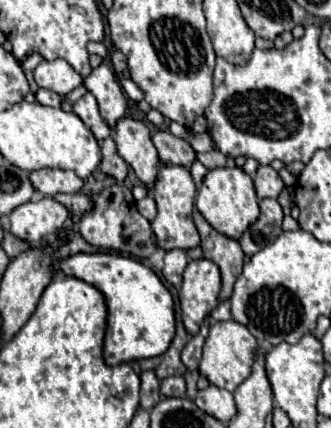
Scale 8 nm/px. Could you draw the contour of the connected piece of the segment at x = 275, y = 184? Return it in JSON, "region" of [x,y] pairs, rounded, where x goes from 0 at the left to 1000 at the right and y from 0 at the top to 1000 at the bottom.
{"region":[[[779,388],[773,416],[767,416],[767,439],[779,463],[840,463],[840,453],[858,439],[858,425],[846,421],[840,402],[822,388]]]}

